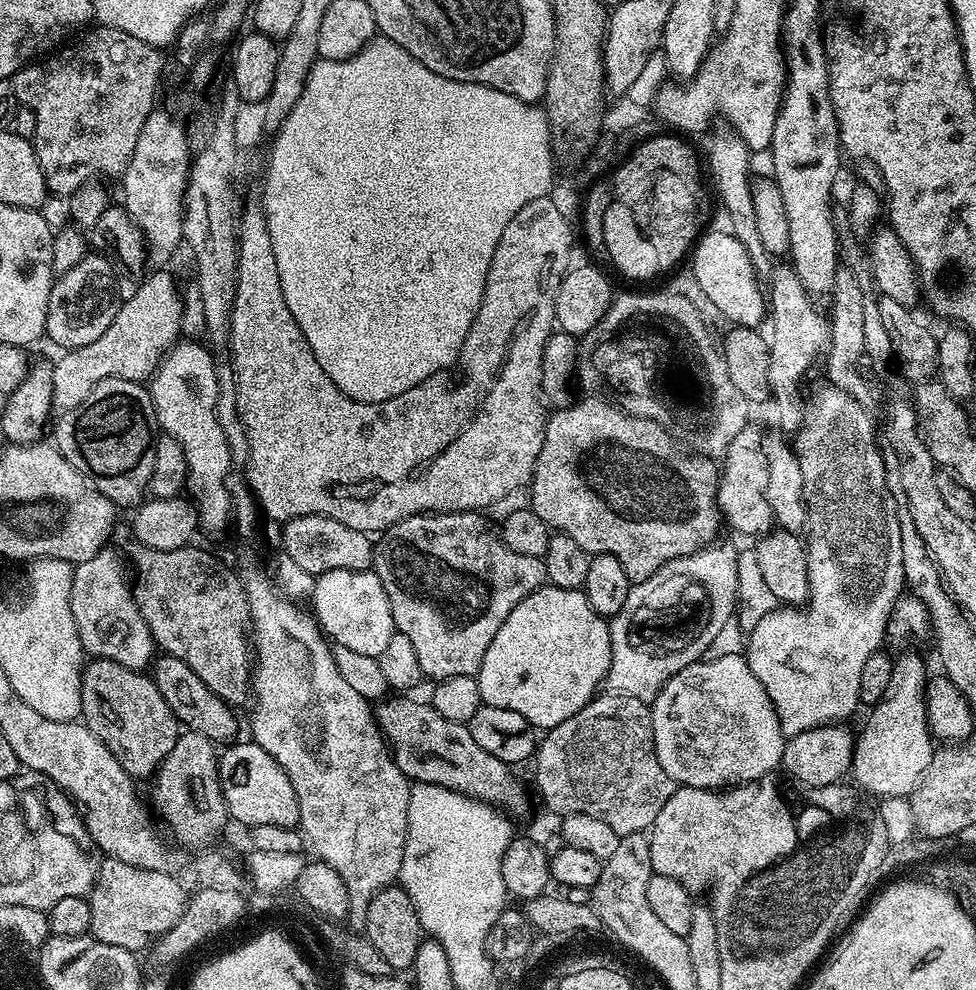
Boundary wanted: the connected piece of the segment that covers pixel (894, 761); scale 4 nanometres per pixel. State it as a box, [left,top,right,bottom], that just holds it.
[850,652,934,798]

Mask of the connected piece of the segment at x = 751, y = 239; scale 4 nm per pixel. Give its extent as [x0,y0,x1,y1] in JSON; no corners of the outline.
[708,126,774,277]

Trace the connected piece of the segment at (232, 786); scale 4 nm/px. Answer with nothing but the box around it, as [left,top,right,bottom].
[219,742,300,828]

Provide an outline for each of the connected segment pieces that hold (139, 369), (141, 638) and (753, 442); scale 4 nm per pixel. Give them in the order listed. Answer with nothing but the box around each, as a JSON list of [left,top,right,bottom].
[[52,270,184,414],[70,546,154,672],[716,426,774,538]]

